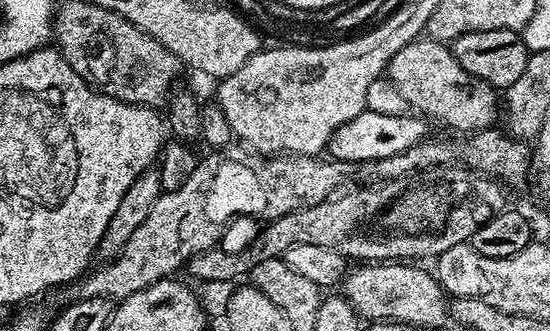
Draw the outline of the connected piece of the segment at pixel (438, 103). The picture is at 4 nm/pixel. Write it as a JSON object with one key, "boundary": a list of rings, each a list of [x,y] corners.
{"boundary":[[[420,38],[397,50],[387,65],[386,75],[407,105],[428,121],[440,120],[459,132],[474,134],[490,129],[498,116],[500,119],[500,93],[489,82],[469,74],[442,40]]]}

